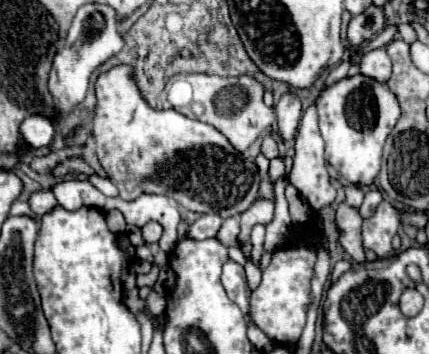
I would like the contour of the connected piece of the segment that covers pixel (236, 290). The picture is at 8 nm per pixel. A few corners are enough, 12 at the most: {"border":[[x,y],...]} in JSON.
{"border":[[228,261],[222,269],[222,285],[228,297],[249,314],[250,289],[244,267]]}

